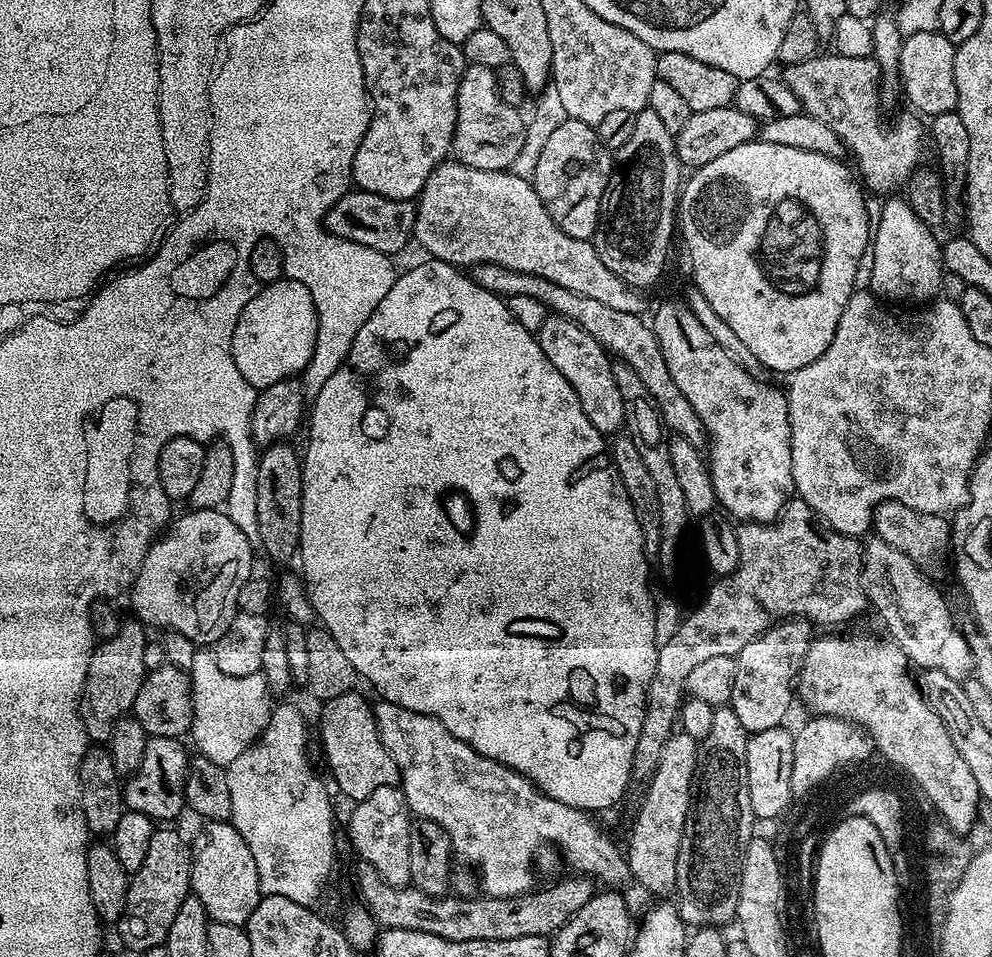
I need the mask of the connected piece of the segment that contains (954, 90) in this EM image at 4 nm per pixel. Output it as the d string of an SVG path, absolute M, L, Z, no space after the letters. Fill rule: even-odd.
M940 31L919 32L903 37L900 41L900 74L898 83L904 87L904 96L913 104L921 117L931 118L938 114L956 111L958 102L958 86L954 82L954 62L956 61L957 45L950 42Z

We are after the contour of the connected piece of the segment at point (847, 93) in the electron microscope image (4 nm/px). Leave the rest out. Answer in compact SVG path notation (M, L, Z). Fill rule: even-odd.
M817 54L810 57L806 62L789 64L783 69L782 78L794 94L798 94L798 102L801 109L809 116L818 118L826 122L842 138L845 149L849 153L856 155L856 164L860 167L860 172L864 175L862 184L869 193L877 192L880 198L887 197L895 188L903 189L912 176L912 171L921 163L920 150L924 144L926 146L926 128L922 123L921 117L916 114L912 116L900 116L893 124L884 124L884 116L880 113L880 80L882 73L880 63L872 56L866 58L846 58L829 54Z

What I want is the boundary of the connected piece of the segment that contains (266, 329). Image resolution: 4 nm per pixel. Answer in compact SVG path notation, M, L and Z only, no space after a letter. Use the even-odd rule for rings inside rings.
M287 278L278 279L272 284L263 285L256 295L250 298L250 302L246 302L232 335L234 366L242 370L242 378L246 378L246 382L250 382L250 386L257 390L274 386L274 382L291 380L297 374L303 373L314 354L314 342L317 338L318 314L310 290L302 286L302 282Z

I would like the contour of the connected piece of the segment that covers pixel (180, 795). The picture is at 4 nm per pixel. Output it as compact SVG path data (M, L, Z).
M153 736L146 740L141 766L123 785L127 811L146 814L154 822L172 822L180 811L185 811L184 785L188 779L190 752L180 743L174 736Z

